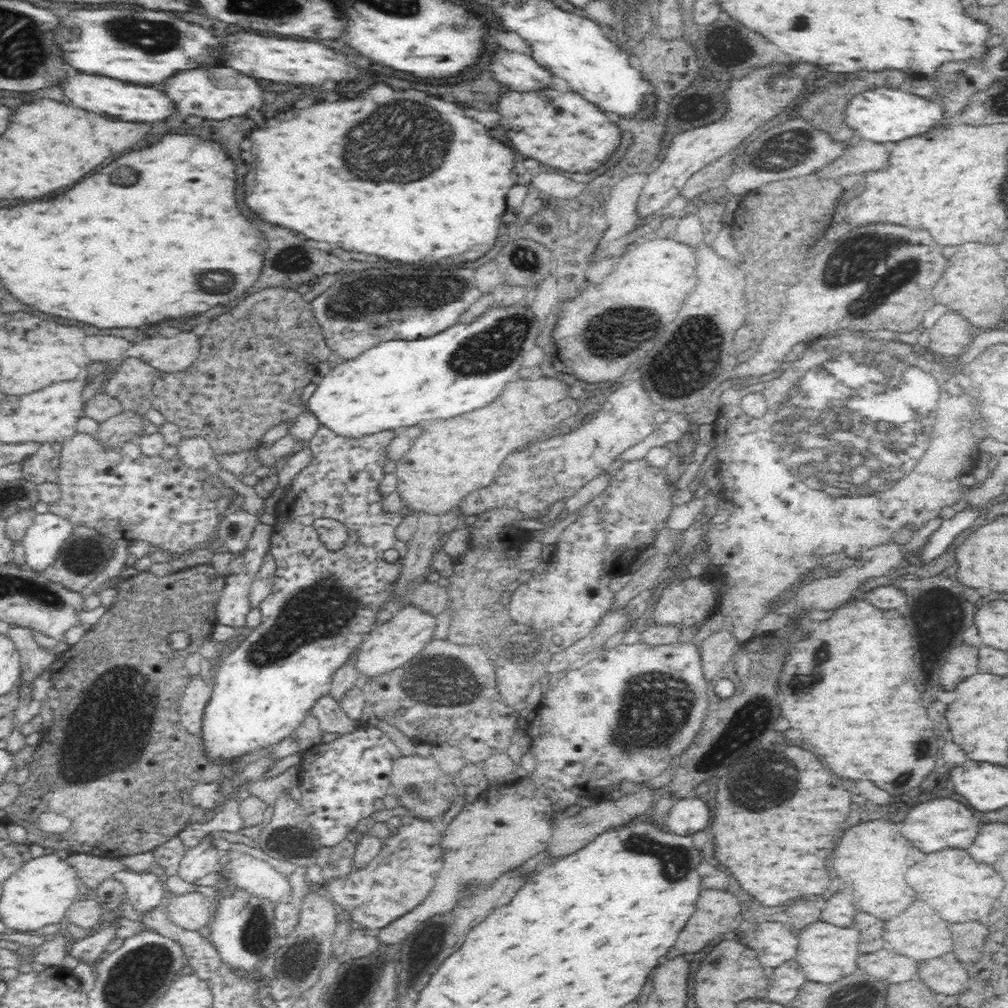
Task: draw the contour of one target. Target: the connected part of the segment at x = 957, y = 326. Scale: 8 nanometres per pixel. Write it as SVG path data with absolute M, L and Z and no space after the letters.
M947 312L940 317L930 328L931 348L936 350L940 354L949 355L952 354L952 358L956 354L964 354L966 348L970 344L969 340L969 327L970 324L964 319L964 314L956 312Z

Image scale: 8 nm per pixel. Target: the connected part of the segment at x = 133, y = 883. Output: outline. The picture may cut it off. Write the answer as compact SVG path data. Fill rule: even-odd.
M119 870L112 876L123 883L127 898L132 901L137 912L147 912L159 906L160 900L167 895L165 882L156 872L128 872Z

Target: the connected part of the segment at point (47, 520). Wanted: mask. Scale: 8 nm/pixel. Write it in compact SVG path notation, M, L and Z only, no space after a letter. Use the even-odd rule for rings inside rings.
M38 514L26 528L22 539L26 556L25 566L37 571L51 566L73 529L72 524L54 514Z

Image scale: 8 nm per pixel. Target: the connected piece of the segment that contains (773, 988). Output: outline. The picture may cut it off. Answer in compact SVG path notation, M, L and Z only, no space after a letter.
M788 962L786 966L780 966L774 970L772 980L768 982L768 994L766 998L774 1004L780 1006L788 1006L796 1000L800 988L804 986L806 978L800 974L796 962Z

